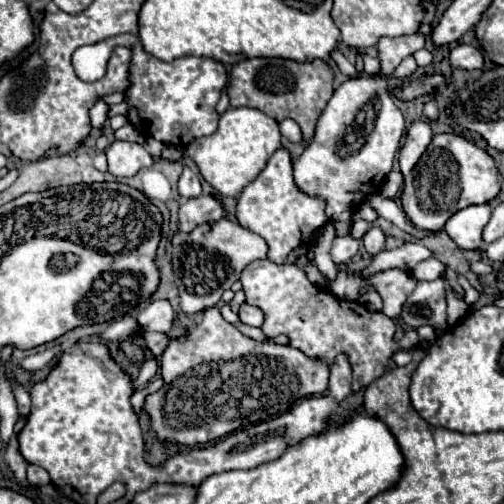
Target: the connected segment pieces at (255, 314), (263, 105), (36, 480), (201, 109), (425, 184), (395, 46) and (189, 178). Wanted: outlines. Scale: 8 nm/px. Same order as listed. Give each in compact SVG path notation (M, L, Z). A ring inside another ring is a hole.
M247 303L241 305L239 317L241 317L243 323L247 323L251 327L261 327L263 321L265 321L265 313L259 307L253 307L253 305L247 305Z
M245 59L237 65L233 65L229 75L229 87L227 87L229 103L231 107L253 107L263 111L265 115L273 117L277 123L283 119L295 119L301 125L305 141L309 141L315 133L315 123L325 109L327 101L333 95L333 73L325 61L311 61L311 63L297 63L287 59Z
M29 465L27 467L27 481L31 485L49 485L49 475L45 473L45 469L37 467L37 465Z
M119 35L119 45L133 51L131 87L119 105L111 105L109 115L127 115L141 133L155 137L165 145L185 149L189 141L217 131L219 115L215 105L227 85L227 71L221 63L205 57L183 57L171 63L147 53L135 35Z
M455 133L433 135L427 151L405 177L401 193L403 211L411 221L421 221L425 231L441 231L445 221L469 205L489 203L499 193L499 173L493 157L475 143Z
M425 33L401 35L401 37L383 37L377 45L379 59L381 59L381 75L391 77L395 67L407 57L413 55L417 49L423 49L427 41Z
M185 167L181 177L179 177L179 195L185 197L185 199L193 199L193 197L199 197L201 195L201 181L199 177L191 171L191 167Z

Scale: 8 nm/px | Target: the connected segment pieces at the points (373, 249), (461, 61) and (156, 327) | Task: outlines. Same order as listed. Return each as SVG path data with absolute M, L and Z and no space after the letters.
M371 227L363 237L363 245L365 245L369 255L377 255L377 253L385 251L385 235L383 235L383 231L377 229L377 227Z
M457 45L455 49L451 49L451 67L453 69L465 69L465 71L479 71L483 69L485 61L479 49L471 47L471 45Z
M157 299L157 301L150 301L144 306L143 311L137 315L137 321L141 325L141 329L147 331L163 331L169 333L175 313L169 301L165 299Z

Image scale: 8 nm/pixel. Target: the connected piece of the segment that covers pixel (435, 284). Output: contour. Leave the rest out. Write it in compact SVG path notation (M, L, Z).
M437 277L435 281L417 281L417 287L403 303L401 319L413 329L421 325L447 329L445 279Z

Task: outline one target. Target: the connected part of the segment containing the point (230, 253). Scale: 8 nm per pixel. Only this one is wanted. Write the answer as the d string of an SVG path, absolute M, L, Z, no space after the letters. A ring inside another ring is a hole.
M231 219L209 221L197 225L191 233L175 233L173 245L173 275L179 289L179 307L185 315L205 311L221 301L225 289L239 279L241 271L257 259L267 259L267 243L257 233L241 227Z

